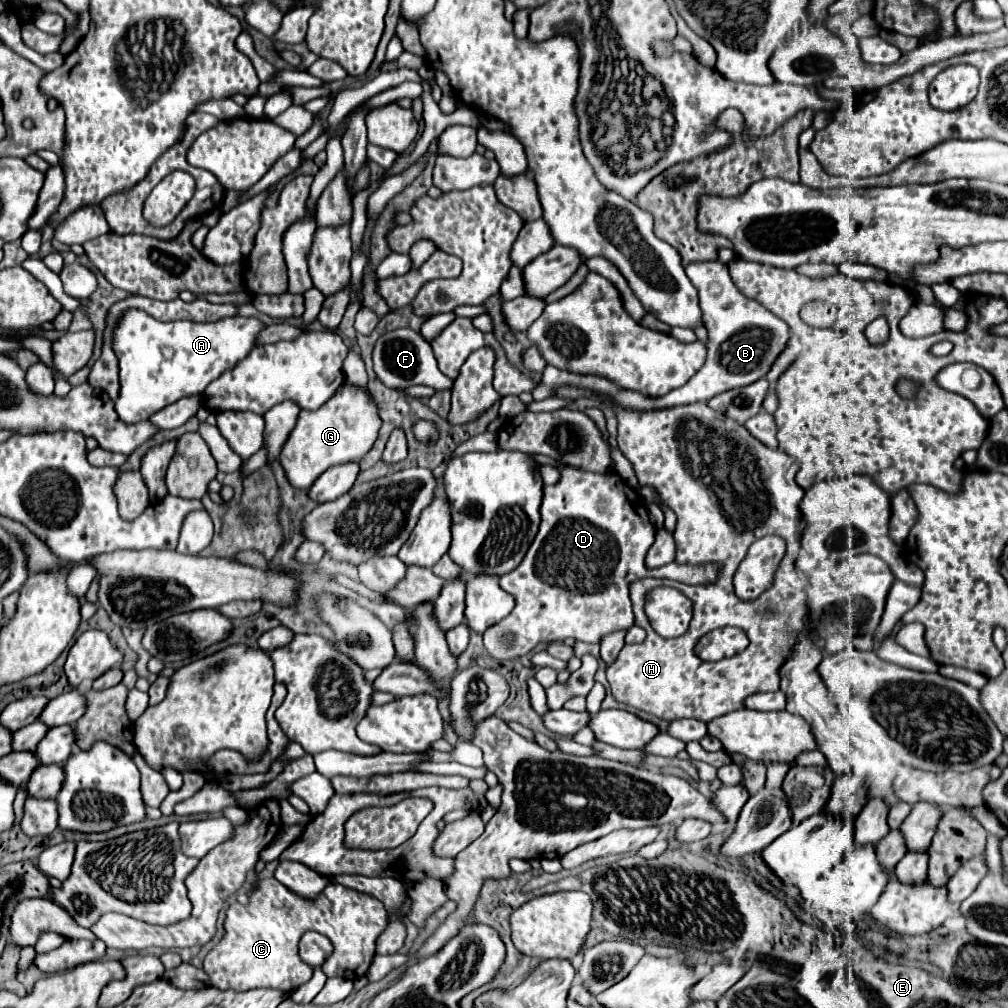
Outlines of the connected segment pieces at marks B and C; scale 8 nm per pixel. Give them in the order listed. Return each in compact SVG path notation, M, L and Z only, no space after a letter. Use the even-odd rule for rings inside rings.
M710 261L710 263L692 263L686 267L686 275L692 281L692 285L700 293L700 307L704 313L704 323L708 329L708 359L704 367L690 379L688 385L678 387L676 391L670 391L662 397L648 397L638 391L622 389L620 385L612 383L610 379L598 377L598 375L578 375L572 371L562 371L552 365L546 365L540 387L536 387L534 401L542 401L552 395L552 391L560 385L576 385L590 389L598 395L604 395L612 399L616 405L628 407L628 409L666 409L666 407L676 407L676 405L688 405L688 403L698 403L698 401L708 401L718 393L724 393L734 387L746 387L770 371L772 363L778 359L778 355L786 349L786 343L792 337L792 331L788 323L784 323L780 317L772 315L768 309L764 309L760 303L754 299L742 295L736 285L732 283L728 275L728 267L720 261Z
M262 879L258 891L250 895L248 905L240 903L230 903L226 911L226 921L224 921L224 937L222 941L210 951L204 959L204 971L212 979L212 985L218 989L232 989L232 991L248 991L248 989L258 989L258 987L268 987L268 989L280 989L284 993L298 989L312 977L312 969L300 959L298 955L298 941L306 931L316 931L326 935L332 945L334 953L328 957L328 961L322 965L324 973L328 977L344 977L350 981L356 981L366 975L374 955L376 955L376 939L388 925L388 913L384 905L378 899L372 899L370 895L364 895L360 891L348 889L338 883L330 883L314 901L298 897L296 893L288 891L280 881L272 879Z

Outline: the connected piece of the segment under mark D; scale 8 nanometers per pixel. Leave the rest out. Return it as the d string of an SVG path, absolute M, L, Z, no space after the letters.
M562 465L560 475L562 477L556 485L544 487L544 503L540 509L542 523L534 543L530 545L522 563L508 575L500 577L500 587L514 595L516 607L506 619L482 633L484 647L494 659L514 659L530 653L540 643L548 645L554 641L564 641L566 637L598 643L606 633L630 629L634 625L634 613L628 597L628 585L644 577L678 577L678 571L682 571L676 563L664 565L656 571L646 569L644 557L654 543L656 529L648 521L648 511L642 499L630 487L626 487L618 473L596 475Z

